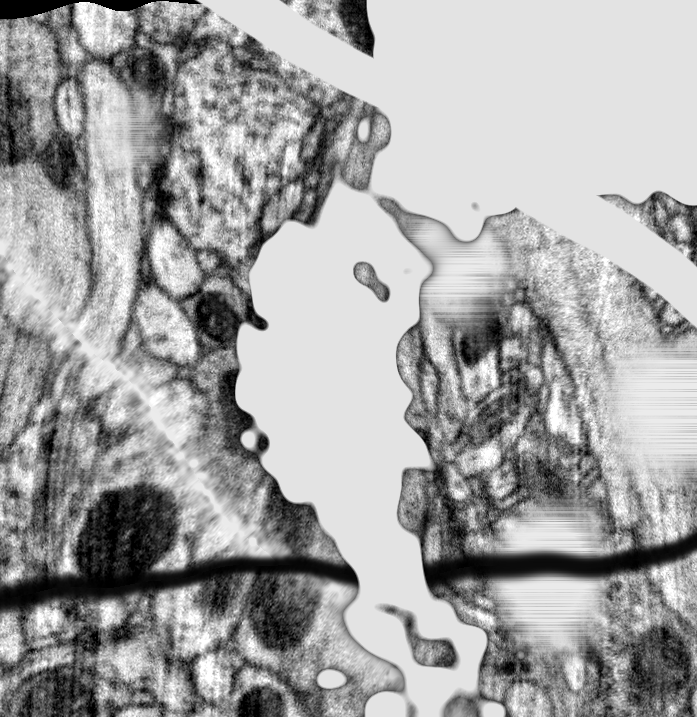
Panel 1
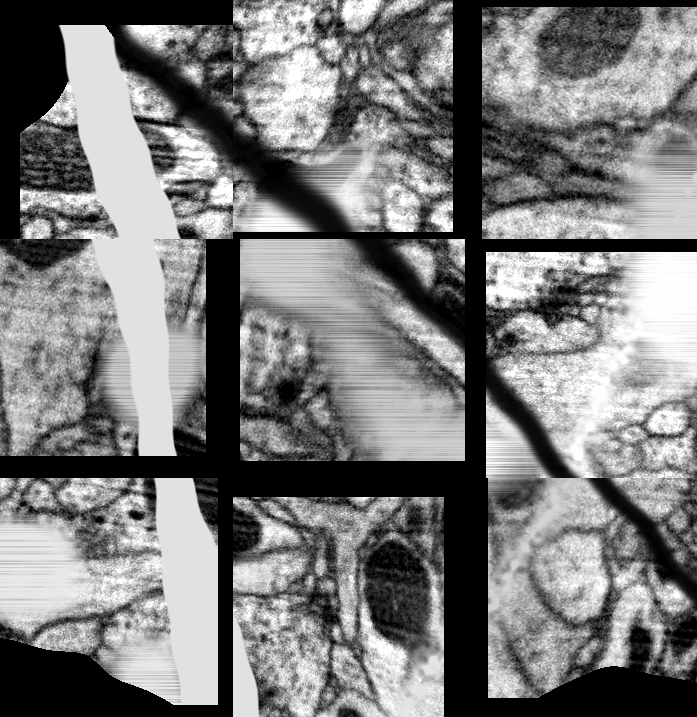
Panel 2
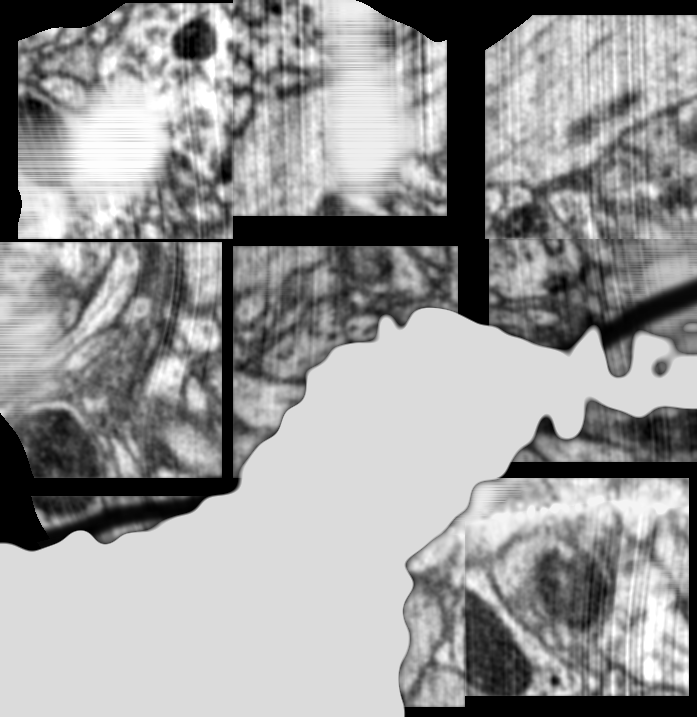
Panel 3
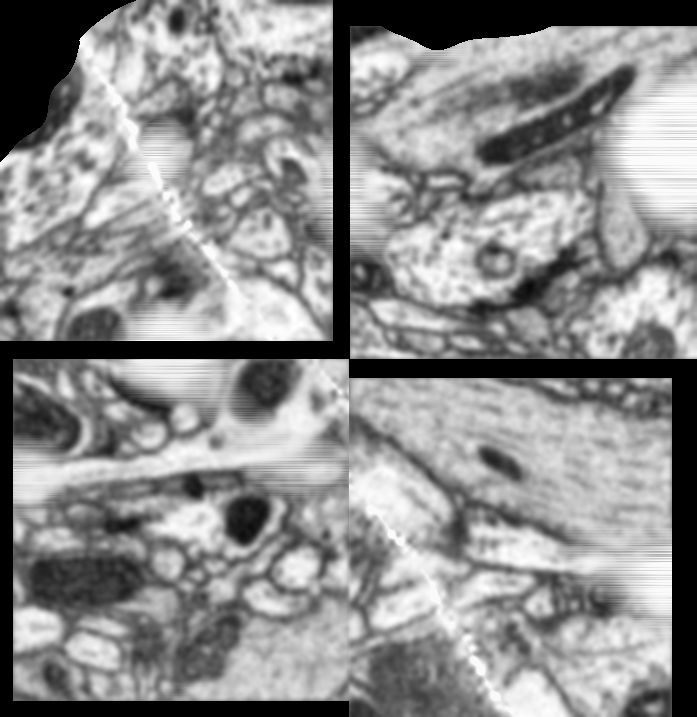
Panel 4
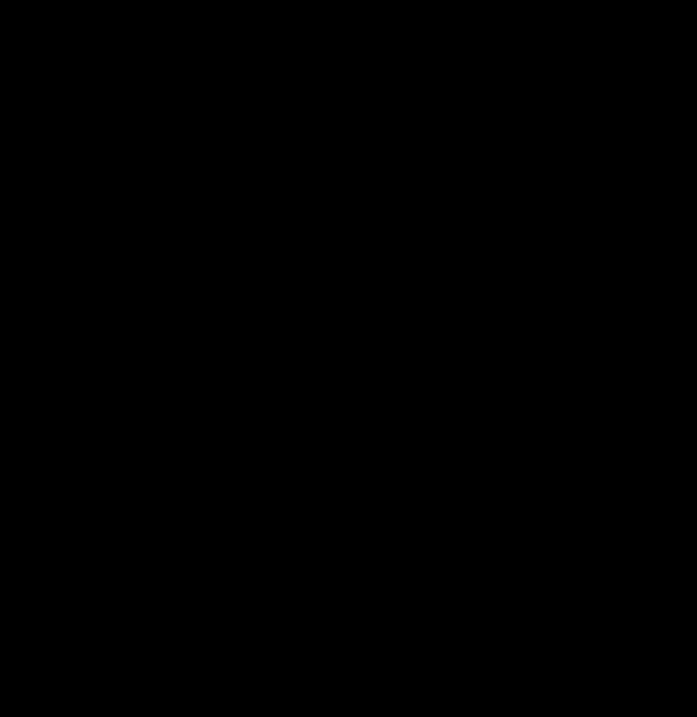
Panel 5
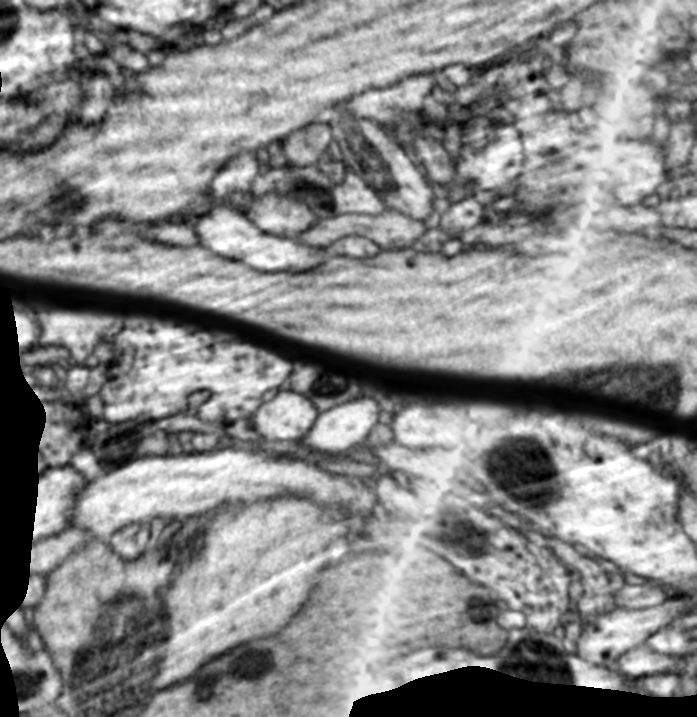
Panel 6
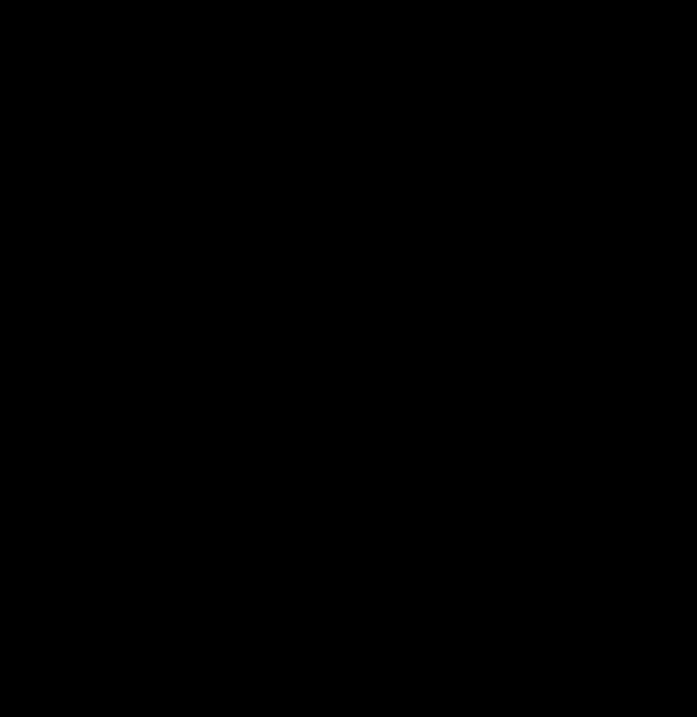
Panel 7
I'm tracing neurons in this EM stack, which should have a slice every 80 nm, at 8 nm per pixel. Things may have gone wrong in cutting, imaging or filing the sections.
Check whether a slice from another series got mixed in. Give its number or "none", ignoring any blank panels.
2

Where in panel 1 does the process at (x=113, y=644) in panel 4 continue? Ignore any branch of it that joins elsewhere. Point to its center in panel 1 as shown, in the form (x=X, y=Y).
(x=68, y=108)

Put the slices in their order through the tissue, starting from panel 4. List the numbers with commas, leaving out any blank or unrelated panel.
4, 3, 6, 1

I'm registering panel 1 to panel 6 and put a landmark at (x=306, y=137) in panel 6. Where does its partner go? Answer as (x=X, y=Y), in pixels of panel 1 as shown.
(x=531, y=334)

